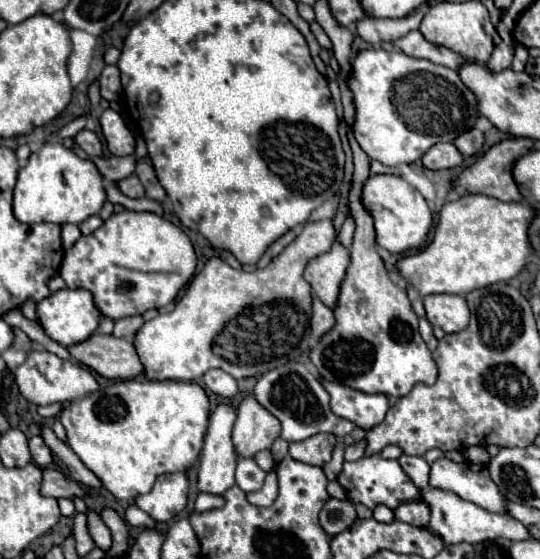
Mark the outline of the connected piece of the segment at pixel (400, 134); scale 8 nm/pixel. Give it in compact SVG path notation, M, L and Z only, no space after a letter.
M368 48L360 52L352 60L352 76L348 86L354 92L356 104L356 140L370 160L378 160L386 166L418 162L430 146L438 142L454 142L456 136L472 130L480 116L474 92L464 86L456 70L430 60L406 56L404 52L388 52L382 48Z

